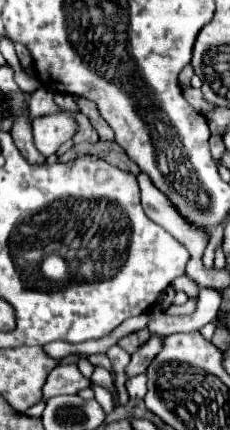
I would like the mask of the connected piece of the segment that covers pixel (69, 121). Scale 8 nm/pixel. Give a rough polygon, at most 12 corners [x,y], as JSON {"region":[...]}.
{"region":[[67,112],[33,120],[35,146],[51,156],[77,132]]}

